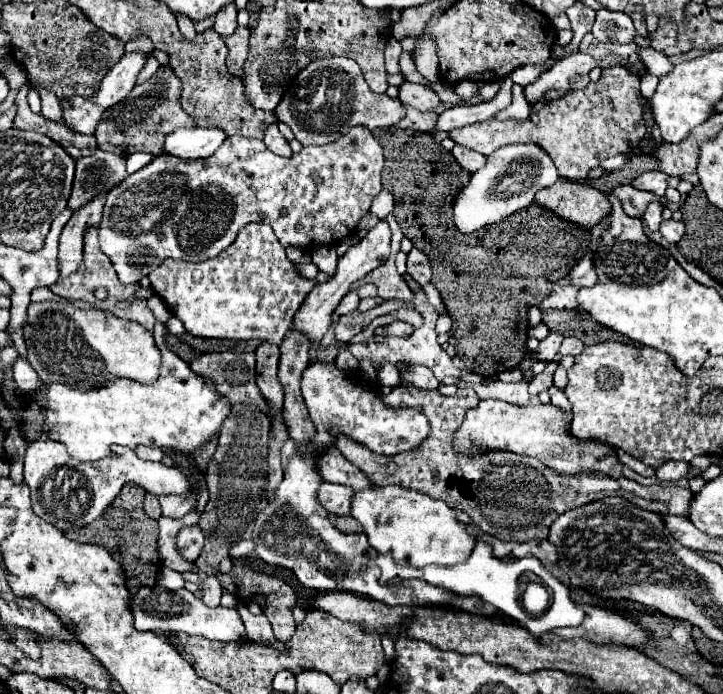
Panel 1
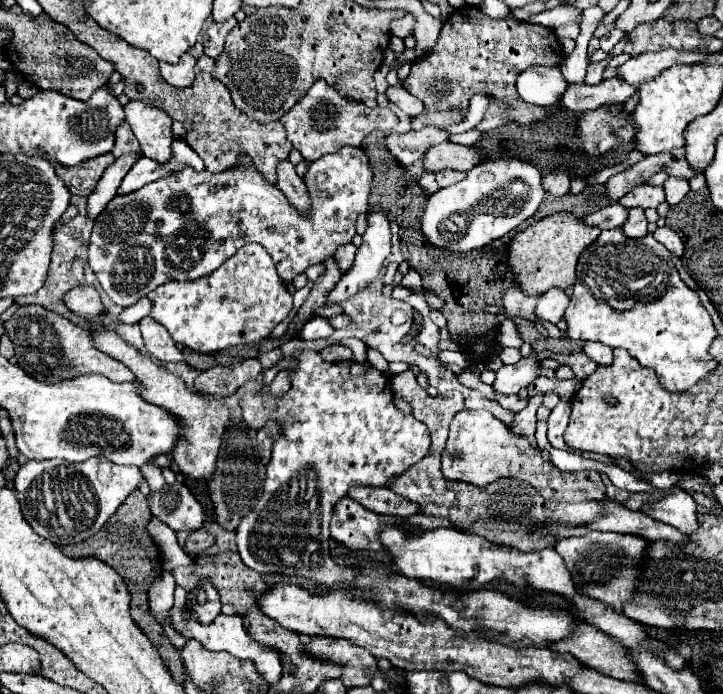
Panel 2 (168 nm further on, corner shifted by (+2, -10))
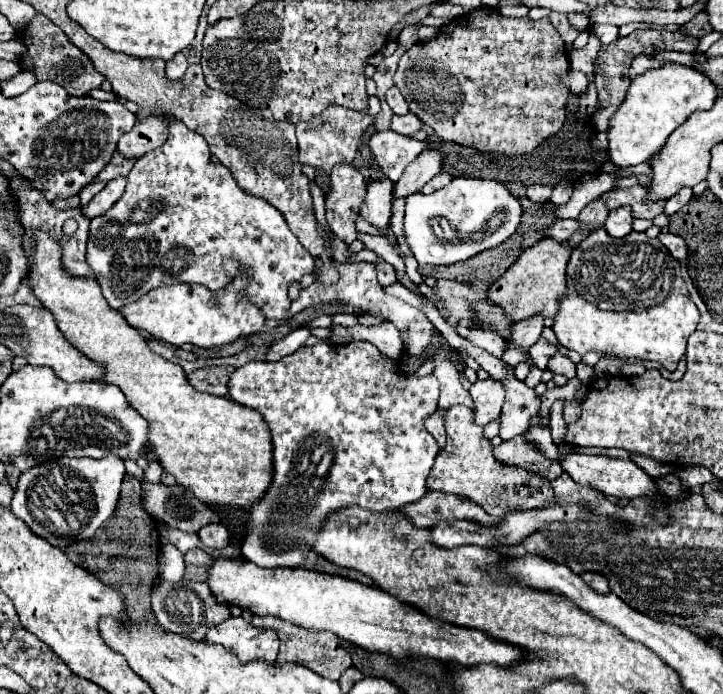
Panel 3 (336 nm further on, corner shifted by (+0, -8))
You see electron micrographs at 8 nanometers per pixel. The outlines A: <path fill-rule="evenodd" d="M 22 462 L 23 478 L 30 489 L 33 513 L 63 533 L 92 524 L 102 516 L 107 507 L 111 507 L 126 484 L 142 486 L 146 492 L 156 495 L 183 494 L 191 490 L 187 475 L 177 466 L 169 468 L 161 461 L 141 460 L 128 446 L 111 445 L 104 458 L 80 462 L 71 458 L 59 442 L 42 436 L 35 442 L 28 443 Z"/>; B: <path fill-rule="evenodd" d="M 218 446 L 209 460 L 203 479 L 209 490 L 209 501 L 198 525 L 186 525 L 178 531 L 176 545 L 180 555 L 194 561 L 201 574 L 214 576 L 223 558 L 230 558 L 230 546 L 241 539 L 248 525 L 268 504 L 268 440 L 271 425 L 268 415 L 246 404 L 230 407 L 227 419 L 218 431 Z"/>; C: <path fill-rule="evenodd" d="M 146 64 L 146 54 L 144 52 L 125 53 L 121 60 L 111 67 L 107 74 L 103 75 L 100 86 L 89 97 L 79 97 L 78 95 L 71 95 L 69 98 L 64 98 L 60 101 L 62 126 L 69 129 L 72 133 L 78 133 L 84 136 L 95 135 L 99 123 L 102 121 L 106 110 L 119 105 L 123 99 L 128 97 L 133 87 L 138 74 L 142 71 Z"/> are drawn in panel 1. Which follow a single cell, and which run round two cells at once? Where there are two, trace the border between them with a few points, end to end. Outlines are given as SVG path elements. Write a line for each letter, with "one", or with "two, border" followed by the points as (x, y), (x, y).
A: one
B: two, border (198, 524), (204, 535), (205, 542), (200, 554), (193, 560)
C: one

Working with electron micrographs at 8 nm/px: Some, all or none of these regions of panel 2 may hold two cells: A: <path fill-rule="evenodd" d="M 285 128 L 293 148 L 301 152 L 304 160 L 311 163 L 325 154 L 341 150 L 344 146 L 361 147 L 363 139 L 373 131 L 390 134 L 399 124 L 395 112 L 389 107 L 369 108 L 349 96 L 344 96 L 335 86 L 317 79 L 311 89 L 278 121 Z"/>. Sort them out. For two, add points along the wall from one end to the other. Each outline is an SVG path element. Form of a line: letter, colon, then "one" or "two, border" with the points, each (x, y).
A: one

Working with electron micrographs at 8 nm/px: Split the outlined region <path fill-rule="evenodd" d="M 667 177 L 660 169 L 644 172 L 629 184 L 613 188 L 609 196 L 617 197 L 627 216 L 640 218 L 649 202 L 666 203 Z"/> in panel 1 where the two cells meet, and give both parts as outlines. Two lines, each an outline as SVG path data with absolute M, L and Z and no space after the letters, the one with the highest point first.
M657 169L640 174L637 178L633 179L630 184L635 187L636 190L656 194L656 197L664 197L668 189L667 177L668 174L664 174L660 169Z
M630 183L619 185L610 191L609 196L617 197L620 206L627 216L640 218L649 202L666 203L665 197L656 197L656 194L636 190Z

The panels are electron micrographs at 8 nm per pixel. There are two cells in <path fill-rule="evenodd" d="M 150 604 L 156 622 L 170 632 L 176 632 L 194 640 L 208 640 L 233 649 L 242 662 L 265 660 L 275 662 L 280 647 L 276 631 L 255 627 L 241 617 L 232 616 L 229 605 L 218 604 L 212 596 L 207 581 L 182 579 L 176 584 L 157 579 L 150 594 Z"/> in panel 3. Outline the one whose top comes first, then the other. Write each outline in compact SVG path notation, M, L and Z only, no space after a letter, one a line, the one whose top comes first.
M157 579L150 594L150 604L156 622L170 632L176 632L194 640L204 640L212 626L232 616L229 605L218 604L212 596L207 581L192 581L182 579L176 584Z
M235 616L220 622L218 626L212 626L207 632L206 640L231 647L242 662L275 662L280 647L275 630L255 627L251 622Z

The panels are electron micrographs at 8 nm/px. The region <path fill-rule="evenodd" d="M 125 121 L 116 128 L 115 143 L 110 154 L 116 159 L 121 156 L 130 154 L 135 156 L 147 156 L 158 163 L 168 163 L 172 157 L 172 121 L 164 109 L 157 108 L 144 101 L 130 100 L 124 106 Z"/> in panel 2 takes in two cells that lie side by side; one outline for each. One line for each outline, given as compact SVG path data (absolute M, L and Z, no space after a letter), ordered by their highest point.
M130 100L124 106L124 114L144 156L158 163L168 163L168 159L172 157L174 140L172 121L168 113L156 105Z
M121 122L121 125L116 128L115 143L110 154L116 159L127 154L140 157L144 155L137 138L134 137L133 130L129 126L129 122Z

